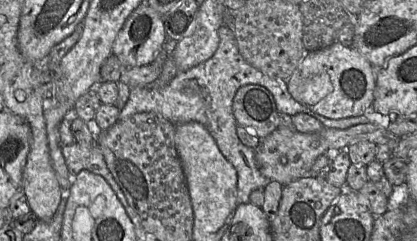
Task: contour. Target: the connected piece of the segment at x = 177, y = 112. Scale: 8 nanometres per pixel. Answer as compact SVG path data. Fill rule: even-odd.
M227 24L219 28L219 38L218 48L211 58L187 71L179 72L167 85L132 87L126 104L119 112L118 120L124 120L136 113L158 113L174 125L187 122L202 124L215 140L222 155L237 172L237 204L248 203L253 190L264 189L270 182L270 179L262 175L257 166L254 149L242 144L237 135L233 99L240 87L249 84L264 86L273 95L278 113L282 112L290 116L307 113L327 128L346 129L369 123L365 115L329 119L311 111L291 96L284 79L270 77L243 59L234 33Z

